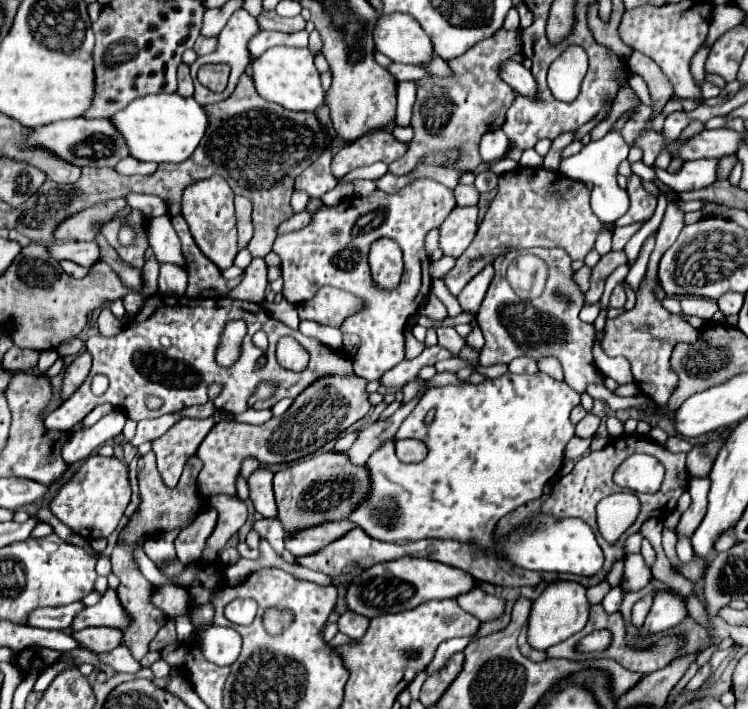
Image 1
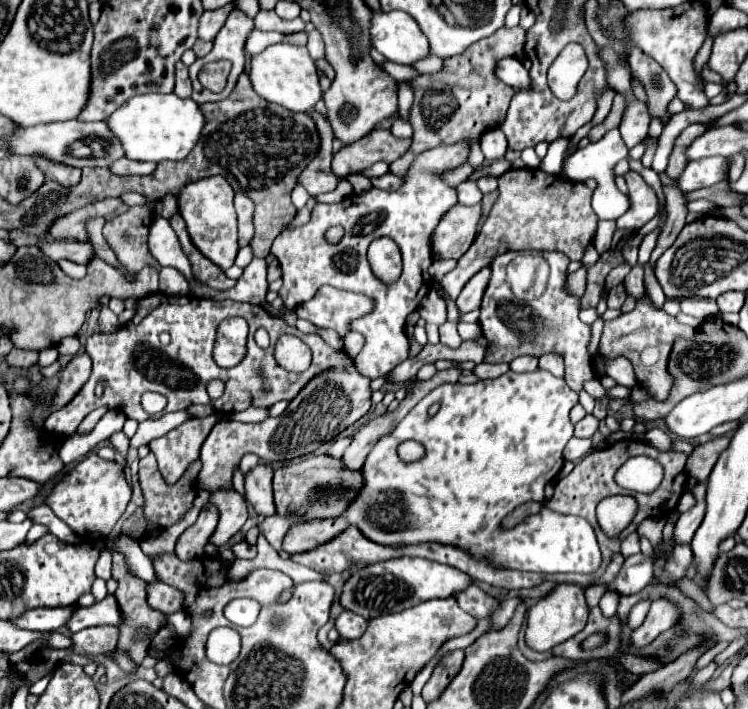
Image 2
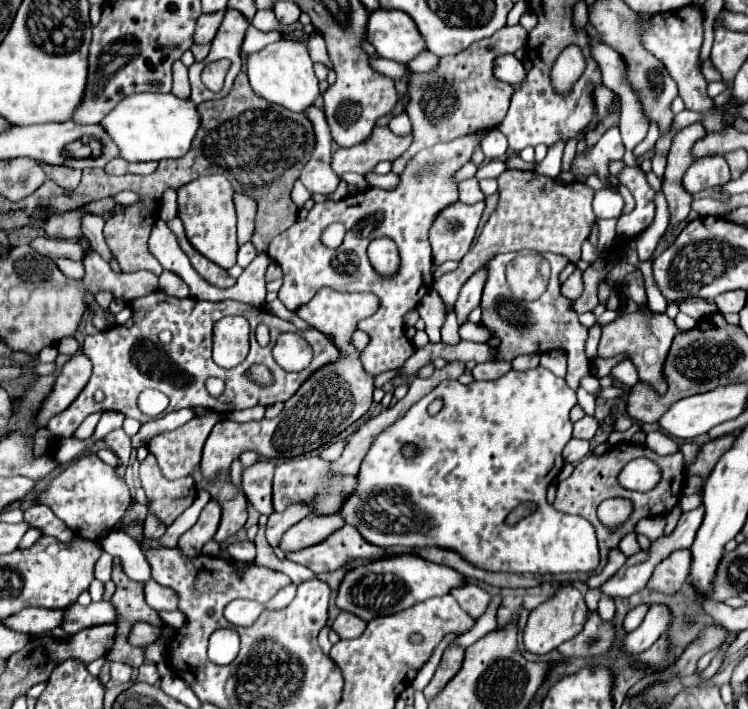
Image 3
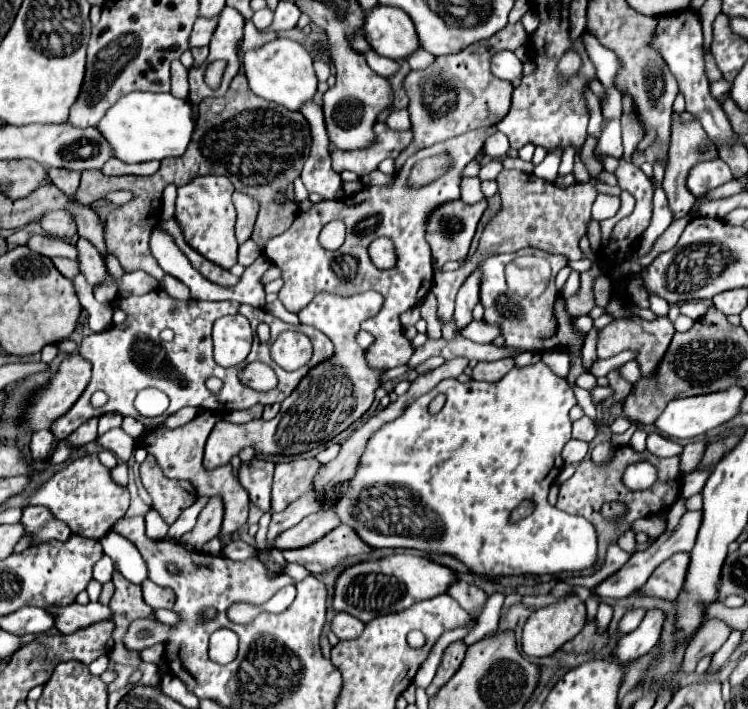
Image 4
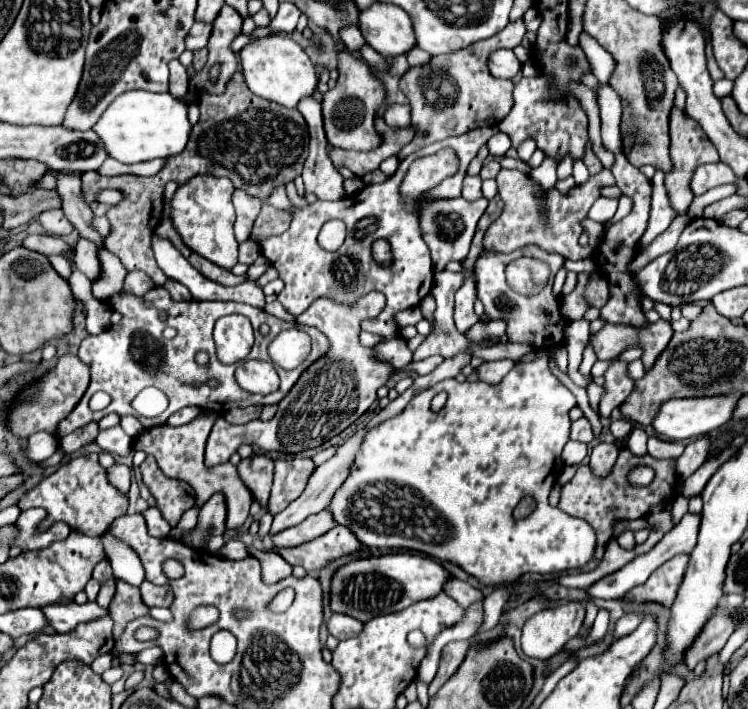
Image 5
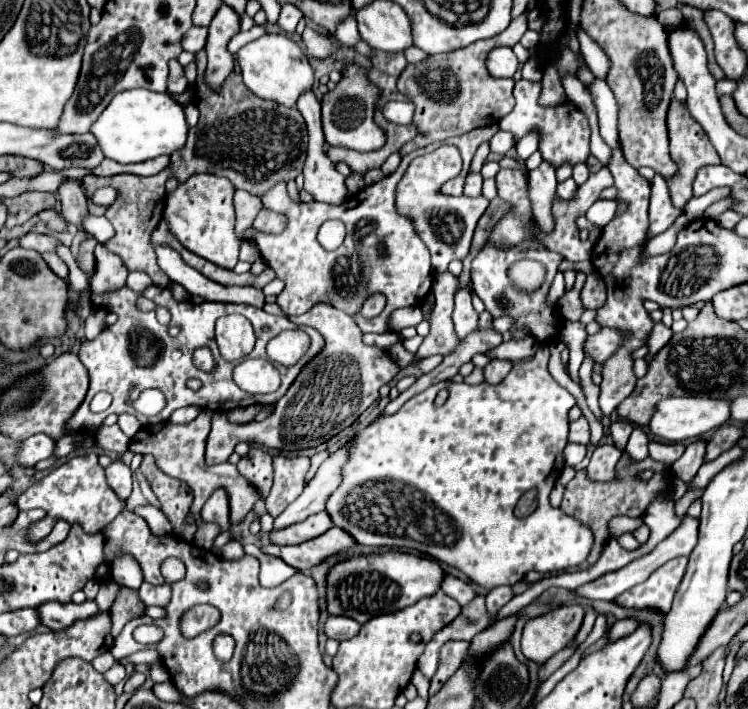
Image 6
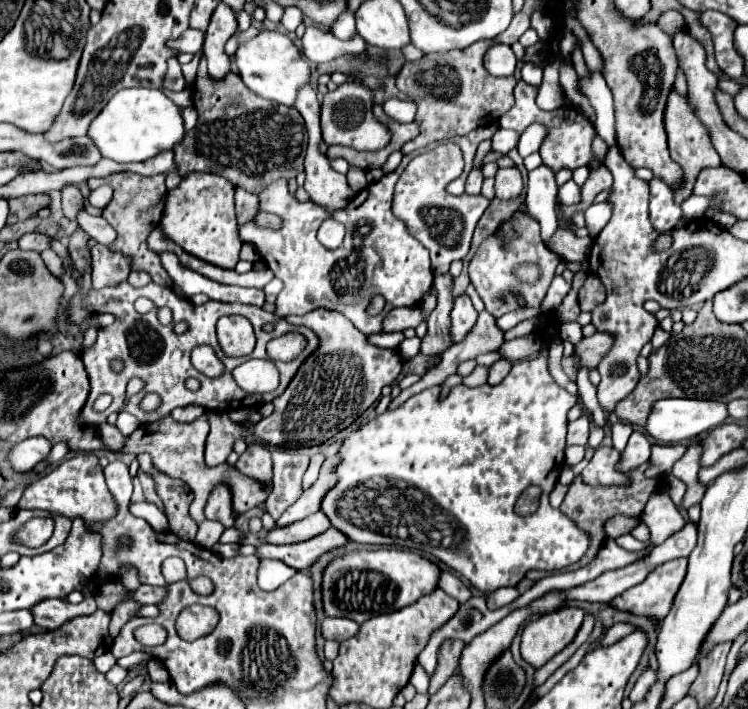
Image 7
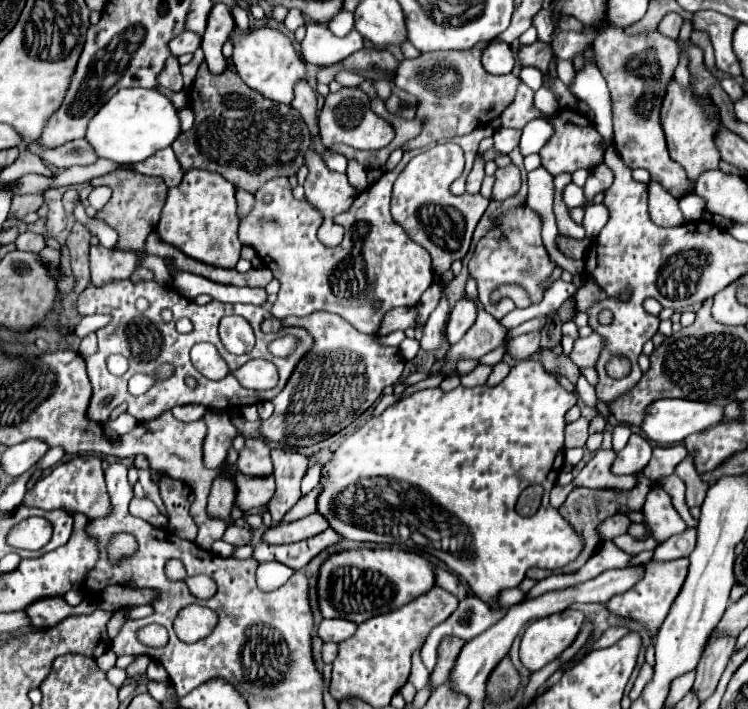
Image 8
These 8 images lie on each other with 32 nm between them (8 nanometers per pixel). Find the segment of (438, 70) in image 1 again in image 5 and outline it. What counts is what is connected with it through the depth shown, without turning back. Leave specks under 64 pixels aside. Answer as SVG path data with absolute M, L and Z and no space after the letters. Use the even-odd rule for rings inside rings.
M412 48L408 54L406 54L406 58L408 58L408 64L410 66L424 66L432 56L428 54L428 52L424 52L424 50L420 50L420 48Z

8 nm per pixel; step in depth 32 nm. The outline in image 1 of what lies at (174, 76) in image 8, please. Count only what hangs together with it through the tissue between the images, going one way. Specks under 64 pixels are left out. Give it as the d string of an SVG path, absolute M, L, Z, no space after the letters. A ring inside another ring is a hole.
M188 64L178 66L178 94L180 96L192 96L194 94L194 84L192 84L192 78L190 78Z

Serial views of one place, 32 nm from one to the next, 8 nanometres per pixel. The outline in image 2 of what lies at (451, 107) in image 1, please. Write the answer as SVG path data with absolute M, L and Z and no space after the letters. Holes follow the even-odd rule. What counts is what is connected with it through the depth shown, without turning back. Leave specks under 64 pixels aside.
M500 28L500 32L494 32L488 40L480 40L472 44L464 54L452 56L444 60L444 72L438 74L422 74L412 80L414 86L414 104L410 110L410 124L414 128L412 136L412 146L408 152L390 164L390 172L396 176L404 176L408 172L408 166L420 152L432 150L434 146L446 146L446 144L456 144L460 140L472 142L470 146L470 158L468 164L472 168L478 168L484 162L484 156L480 154L478 142L480 136L496 128L504 122L508 104L512 96L516 94L514 88L504 84L496 76L496 64L500 58L514 56L522 52L524 48L524 28Z

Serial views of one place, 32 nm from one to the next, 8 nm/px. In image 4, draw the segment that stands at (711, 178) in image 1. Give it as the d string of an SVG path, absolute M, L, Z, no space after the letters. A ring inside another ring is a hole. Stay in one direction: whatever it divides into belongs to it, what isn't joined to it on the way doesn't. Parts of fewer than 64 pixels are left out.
M704 160L700 164L696 164L692 168L692 172L688 172L688 190L694 196L700 196L704 192L708 192L710 188L722 186L726 182L732 180L732 172L728 168L728 164L724 164L724 160Z

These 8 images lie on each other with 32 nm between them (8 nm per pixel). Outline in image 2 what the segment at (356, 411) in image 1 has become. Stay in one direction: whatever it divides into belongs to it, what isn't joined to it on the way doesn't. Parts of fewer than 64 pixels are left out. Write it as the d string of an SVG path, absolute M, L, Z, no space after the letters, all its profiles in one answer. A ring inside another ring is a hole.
M354 366L342 372L328 370L312 378L278 418L268 418L260 424L242 424L234 420L216 422L202 446L202 470L198 474L200 486L210 494L232 490L234 470L246 454L256 454L262 462L272 464L316 452L324 442L334 440L370 410L370 394L370 380L360 376Z

